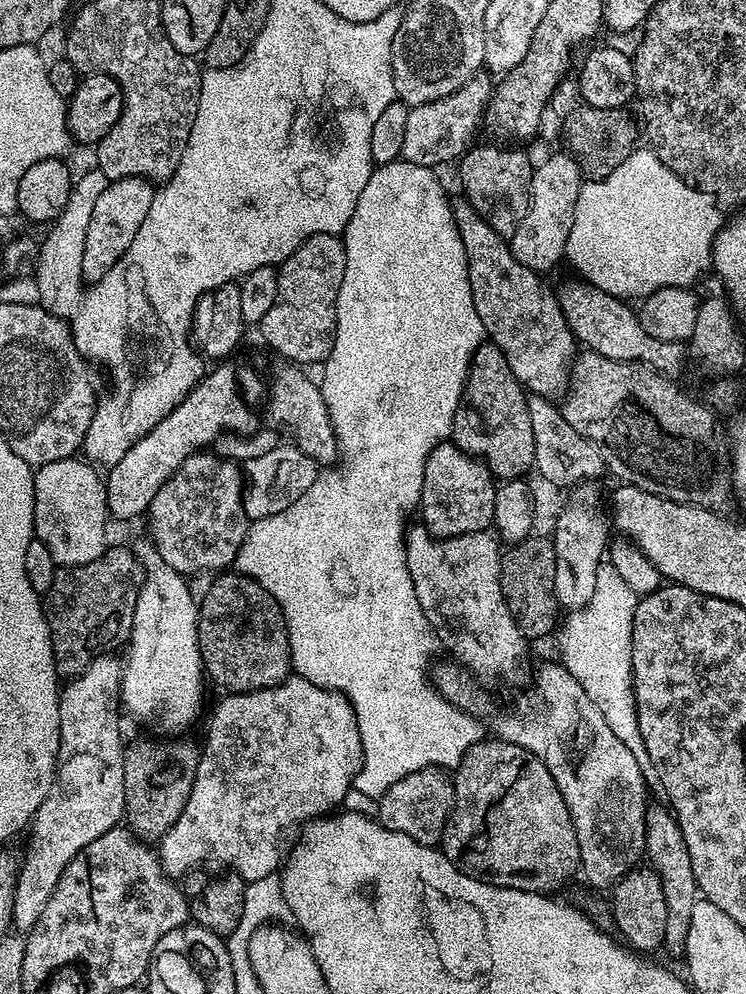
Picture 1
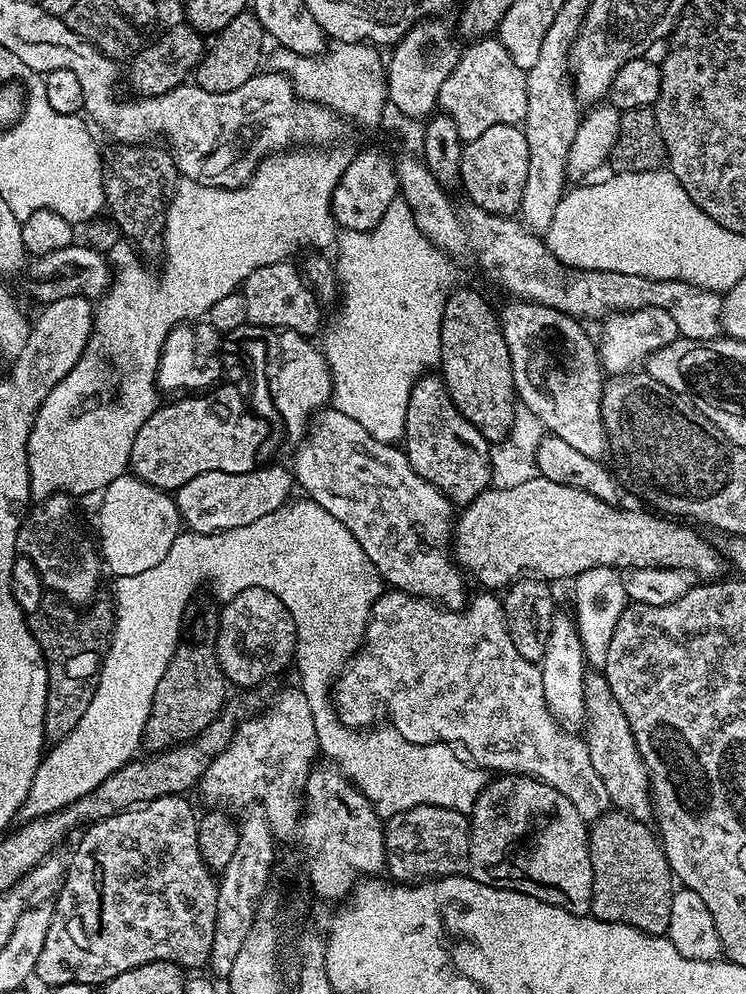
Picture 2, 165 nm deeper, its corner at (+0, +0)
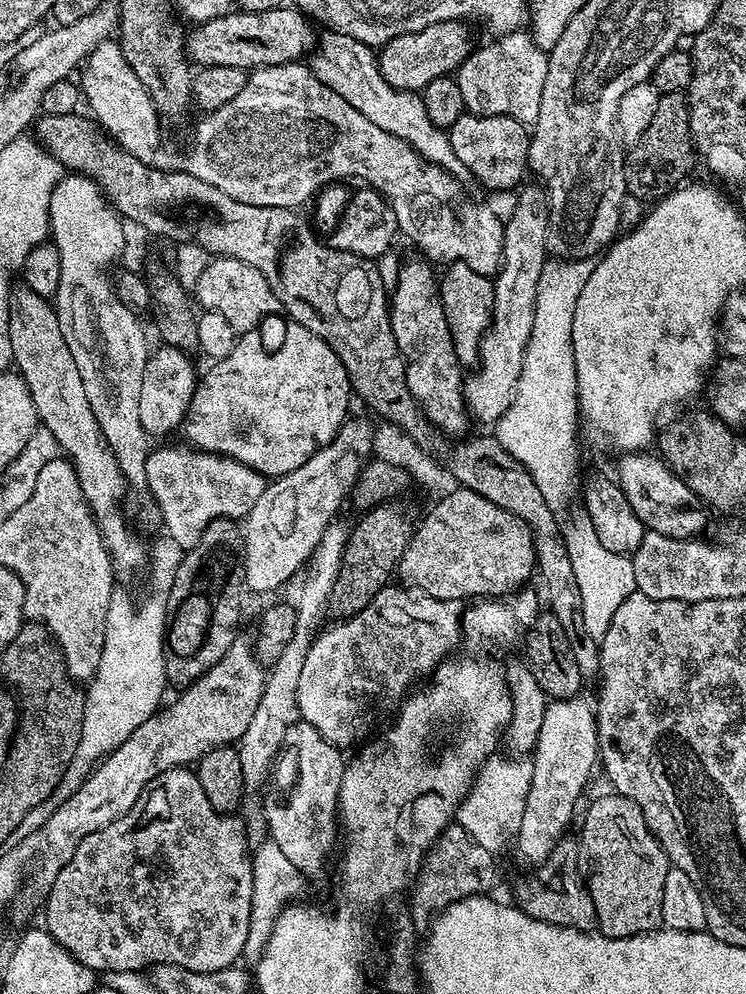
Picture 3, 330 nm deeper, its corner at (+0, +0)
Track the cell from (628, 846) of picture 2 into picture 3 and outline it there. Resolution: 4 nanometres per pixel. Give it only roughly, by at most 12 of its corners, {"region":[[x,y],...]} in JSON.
{"region":[[619,794],[584,812],[579,859],[605,936],[663,925],[668,855]]}

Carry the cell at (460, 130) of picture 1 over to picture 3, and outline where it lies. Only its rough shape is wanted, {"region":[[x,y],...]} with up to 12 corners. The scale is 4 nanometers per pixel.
{"region":[[527,31],[477,47],[454,79],[473,116],[535,125],[548,52]]}

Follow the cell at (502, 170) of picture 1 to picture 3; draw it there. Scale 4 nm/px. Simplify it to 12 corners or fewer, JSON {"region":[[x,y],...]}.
{"region":[[465,114],[447,129],[465,173],[508,192],[528,167],[529,129]]}

